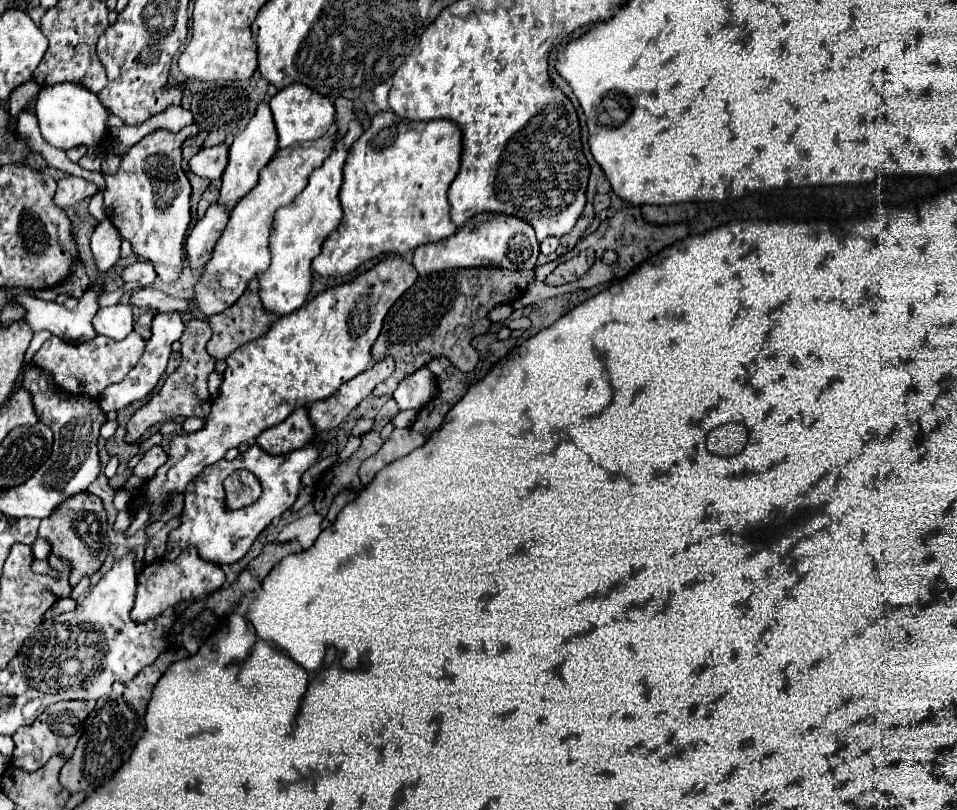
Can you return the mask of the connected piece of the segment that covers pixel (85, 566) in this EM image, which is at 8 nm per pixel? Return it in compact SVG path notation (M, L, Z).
M80 492L60 504L50 518L44 518L38 528L38 536L46 538L52 544L52 552L60 556L62 560L68 560L72 572L70 572L70 584L76 586L84 576L92 576L106 560L110 538L106 532L106 510L102 506L102 500L94 494Z

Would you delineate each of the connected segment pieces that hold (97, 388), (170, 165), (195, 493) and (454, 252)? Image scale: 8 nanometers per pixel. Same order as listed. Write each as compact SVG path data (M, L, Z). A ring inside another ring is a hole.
M132 332L126 340L120 340L120 342L116 342L112 338L106 338L106 336L96 336L94 340L78 344L78 346L76 344L68 344L68 342L60 340L58 336L52 336L34 354L32 362L38 368L48 370L52 374L54 382L64 392L98 398L100 392L106 386L124 380L124 376L136 366L140 354L144 352L144 346L146 346L144 338L140 334L136 334L136 332Z
M190 124L178 134L158 130L136 146L132 146L126 154L120 156L120 168L114 174L104 174L106 192L104 192L104 210L108 220L118 228L120 236L132 244L132 252L140 258L146 258L154 264L162 282L172 284L180 278L184 266L184 236L190 224L190 182L182 170L182 144L188 138L198 134L196 124Z
M250 444L250 448L242 454L238 454L232 462L218 460L216 464L210 464L186 486L184 492L184 510L182 510L182 524L180 528L172 530L168 536L168 550L164 554L166 560L174 560L180 556L182 550L188 546L194 546L198 554L214 564L232 564L240 560L256 540L256 536L278 516L282 516L286 510L292 508L292 504L298 498L298 492L302 488L302 474L314 466L320 458L322 444L308 444L304 448L298 448L284 456L272 456L264 452L258 444ZM234 470L250 470L256 474L256 478L262 484L262 496L246 508L240 510L226 510L224 508L224 480Z
M476 214L454 236L440 240L436 244L424 244L414 250L414 268L420 274L430 274L434 270L446 268L472 268L472 266L500 266L508 270L532 270L536 268L540 248L534 228L516 216L504 214Z

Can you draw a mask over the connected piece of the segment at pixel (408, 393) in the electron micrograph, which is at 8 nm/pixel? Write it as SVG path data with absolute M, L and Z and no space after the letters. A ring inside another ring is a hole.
M420 368L398 384L398 388L394 392L394 400L400 410L408 410L408 408L418 410L426 402L430 402L430 398L434 394L436 394L436 380L434 380L432 372L426 368Z

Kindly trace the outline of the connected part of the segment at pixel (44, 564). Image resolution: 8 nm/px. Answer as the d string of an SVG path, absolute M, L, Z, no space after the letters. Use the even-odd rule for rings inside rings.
M34 560L34 562L32 562L32 570L38 572L38 574L48 574L48 576L52 576L54 580L60 580L60 572L56 572L56 570L48 564L48 560Z

